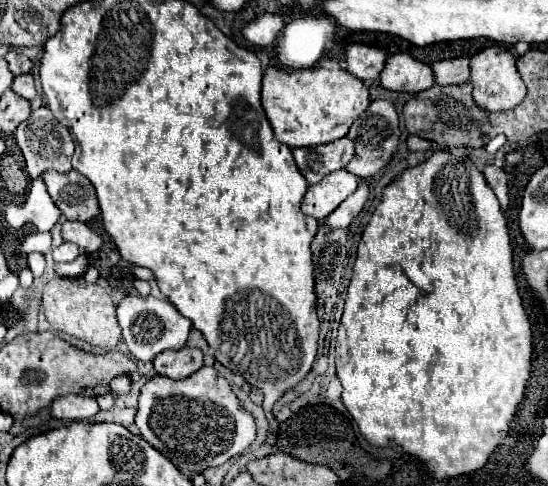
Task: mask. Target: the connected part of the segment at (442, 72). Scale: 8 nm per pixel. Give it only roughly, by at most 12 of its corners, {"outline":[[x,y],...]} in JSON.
{"outline":[[470,57],[436,61],[438,85],[470,79]]}

